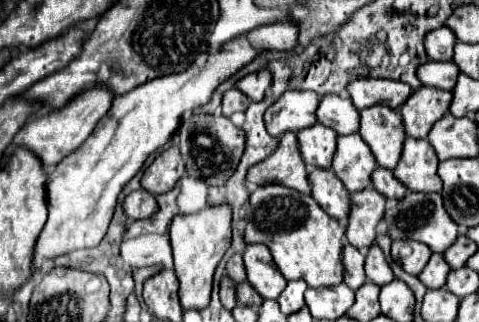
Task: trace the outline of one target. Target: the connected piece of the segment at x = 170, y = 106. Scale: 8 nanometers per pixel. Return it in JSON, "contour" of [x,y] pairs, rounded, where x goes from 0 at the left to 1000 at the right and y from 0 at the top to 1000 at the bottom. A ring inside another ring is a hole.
{"contour":[[[614,62],[534,81],[468,130],[451,161],[434,161],[422,205],[401,199],[384,224],[334,236],[309,261],[284,267],[259,298],[242,298],[225,354],[200,385],[175,447],[138,484],[100,547],[100,683],[88,708],[71,789],[67,845],[79,845],[96,807],[113,807],[163,770],[205,764],[234,683],[246,602],[292,534],[305,491],[355,441],[388,342],[426,329],[443,286],[501,211],[522,199],[551,155],[614,155],[626,81]]]}

